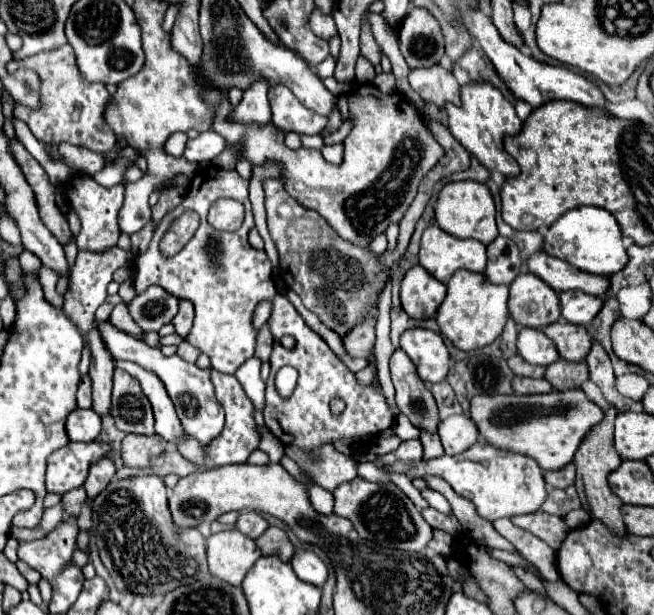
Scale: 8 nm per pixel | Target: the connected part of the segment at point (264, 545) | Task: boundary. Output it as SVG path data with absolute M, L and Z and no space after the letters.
M277 526L267 528L255 542L257 542L257 546L259 546L259 550L263 554L277 554L285 562L289 562L291 556L293 556L293 552L295 552L295 548L293 548L287 532L281 530L281 528L277 528Z

